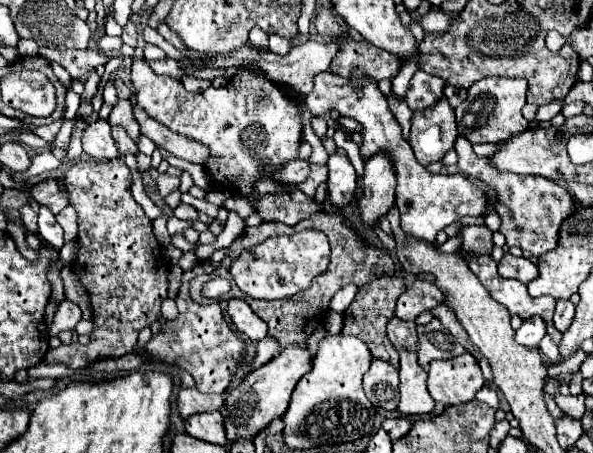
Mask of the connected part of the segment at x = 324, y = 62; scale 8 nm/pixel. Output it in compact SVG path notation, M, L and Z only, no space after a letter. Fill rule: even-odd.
M162 23L162 25L158 27L158 33L160 33L166 41L170 41L176 49L180 49L186 57L208 61L208 63L206 63L208 67L222 67L222 69L226 69L226 67L256 65L256 67L260 67L262 71L266 71L274 81L292 85L292 89L294 89L296 93L304 93L304 95L308 95L308 93L312 91L312 77L314 77L316 73L320 73L320 71L328 71L328 65L330 65L330 61L334 59L334 53L338 51L338 45L336 45L336 43L318 43L318 41L310 39L308 43L304 43L304 45L300 45L300 47L294 47L294 49L292 49L288 55L284 55L284 57L274 55L274 53L270 53L270 51L258 51L258 49L254 49L252 45L244 45L242 49L236 49L236 51L230 53L230 55L224 55L224 53L218 55L218 53L216 53L214 57L198 57L198 53L190 53L190 49L182 49L178 37L174 37L174 33L170 33L170 29L166 29L166 23Z

